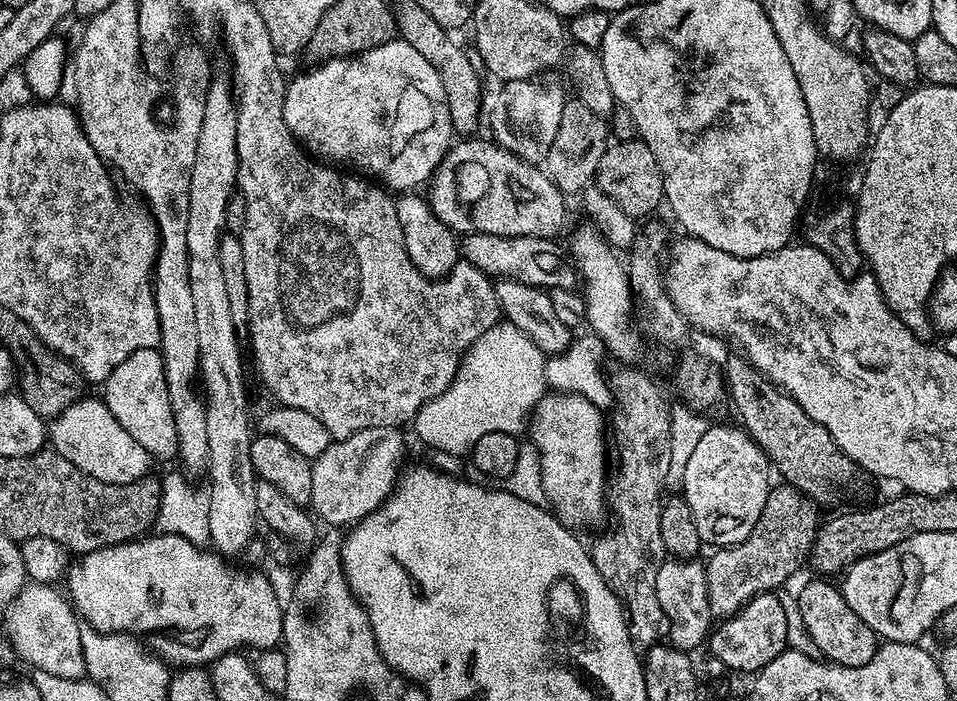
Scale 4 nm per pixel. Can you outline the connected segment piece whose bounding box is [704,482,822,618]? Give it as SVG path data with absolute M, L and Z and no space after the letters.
M783 482L769 487L766 503L754 530L742 542L720 546L704 564L709 610L716 618L727 618L758 594L787 585L796 567L805 563L808 551L822 523L821 509L815 500Z

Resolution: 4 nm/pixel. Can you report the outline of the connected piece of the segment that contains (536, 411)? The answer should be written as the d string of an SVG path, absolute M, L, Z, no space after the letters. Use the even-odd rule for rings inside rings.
M549 391L541 400L536 403L536 407L532 409L530 417L530 432L532 428L532 436L530 442L537 448L540 456L541 464L541 484L542 490L545 491L545 498L550 505L551 511L559 520L573 530L581 530L580 528L592 528L600 520L600 515L606 512L606 489L610 483L610 456L604 453L604 444L606 448L606 416L602 409L594 402L587 400L585 396L578 396L572 392Z

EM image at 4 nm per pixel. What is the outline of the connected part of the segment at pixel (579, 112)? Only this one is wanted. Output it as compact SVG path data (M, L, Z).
M570 98L562 108L561 121L553 145L544 161L545 172L560 192L565 195L581 193L595 179L600 160L610 145L610 132L607 121L596 114L582 101Z

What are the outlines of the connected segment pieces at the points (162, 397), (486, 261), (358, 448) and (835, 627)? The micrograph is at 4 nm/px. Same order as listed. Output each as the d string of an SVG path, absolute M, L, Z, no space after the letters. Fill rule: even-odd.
M139 348L117 366L110 378L103 381L102 399L104 405L118 418L122 430L138 442L157 461L168 460L177 455L176 431L172 421L172 411L168 405L168 391L166 390L166 378L162 358L156 348Z
M467 233L462 240L462 256L467 263L482 270L489 278L517 280L535 288L575 289L578 284L576 263L571 255L546 236L499 236L498 234Z
M367 428L366 430L358 430L354 434L350 434L350 438L345 440L337 440L330 444L329 448L324 450L322 454L316 459L312 460L312 473L310 474L310 498L308 504L311 511L315 514L315 517L319 520L323 520L328 523L329 527L342 528L359 523L362 517L369 516L377 506L383 502L387 496L392 495L397 479L402 471L402 465L400 463L404 460L404 436L403 431L400 428Z
M812 578L808 585L799 590L796 600L798 608L802 612L802 619L805 622L806 630L809 631L810 638L817 646L817 653L821 657L827 658L833 664L842 666L866 666L870 658L874 658L878 647L878 637L850 606L846 606L846 598L835 583L827 584L827 579Z

